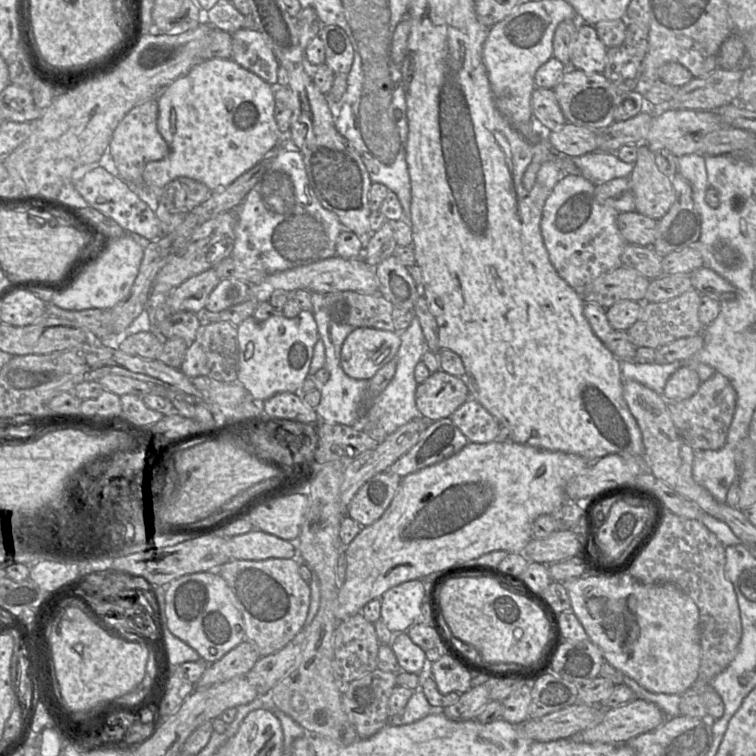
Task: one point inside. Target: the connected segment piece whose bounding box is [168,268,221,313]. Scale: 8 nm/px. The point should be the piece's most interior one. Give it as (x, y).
(191, 295)

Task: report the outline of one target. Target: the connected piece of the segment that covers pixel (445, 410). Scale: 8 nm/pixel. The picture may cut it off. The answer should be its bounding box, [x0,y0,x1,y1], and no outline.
[415,370,469,421]

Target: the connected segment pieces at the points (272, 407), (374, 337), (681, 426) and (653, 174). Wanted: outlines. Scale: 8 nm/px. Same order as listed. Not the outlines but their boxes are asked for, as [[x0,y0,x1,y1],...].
[[260,392,319,424],[341,327,400,380],[667,372,736,451],[629,143,675,220]]

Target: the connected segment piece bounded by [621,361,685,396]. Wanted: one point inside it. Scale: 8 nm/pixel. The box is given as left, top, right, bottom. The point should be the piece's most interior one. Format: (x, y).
(653, 375)

